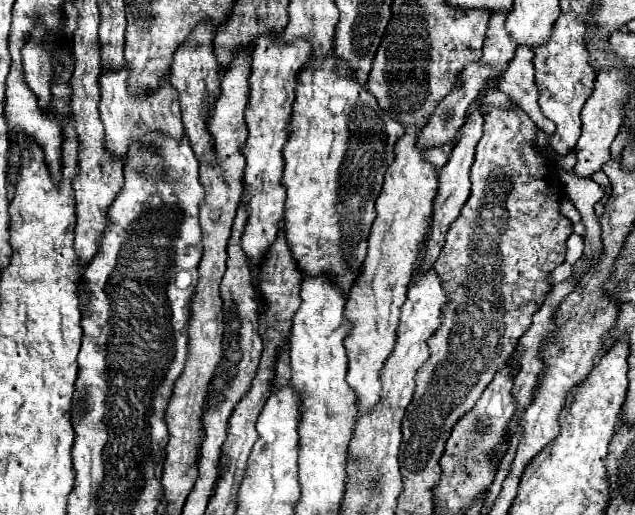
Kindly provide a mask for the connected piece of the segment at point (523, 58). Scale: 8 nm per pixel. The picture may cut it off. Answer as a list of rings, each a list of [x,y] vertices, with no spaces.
[[[518,46],[514,60],[506,66],[502,76],[496,80],[496,86],[508,94],[524,112],[532,118],[532,122],[546,132],[546,138],[550,140],[554,136],[554,122],[542,116],[538,106],[538,88],[534,84],[534,66],[532,66],[534,52],[530,46]]]

